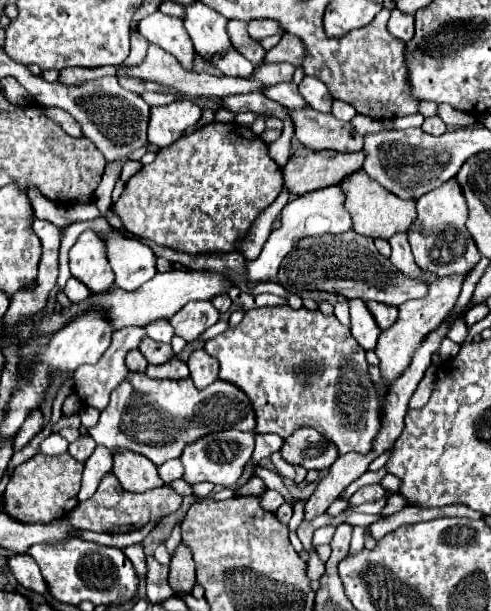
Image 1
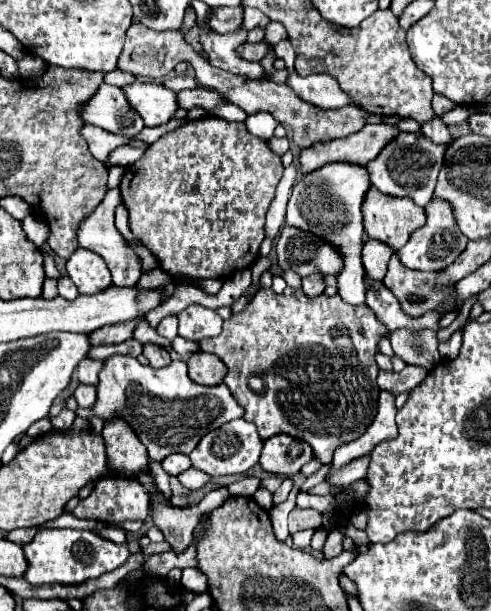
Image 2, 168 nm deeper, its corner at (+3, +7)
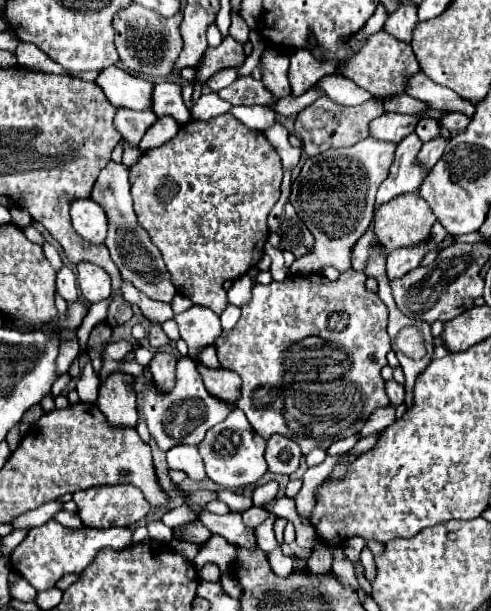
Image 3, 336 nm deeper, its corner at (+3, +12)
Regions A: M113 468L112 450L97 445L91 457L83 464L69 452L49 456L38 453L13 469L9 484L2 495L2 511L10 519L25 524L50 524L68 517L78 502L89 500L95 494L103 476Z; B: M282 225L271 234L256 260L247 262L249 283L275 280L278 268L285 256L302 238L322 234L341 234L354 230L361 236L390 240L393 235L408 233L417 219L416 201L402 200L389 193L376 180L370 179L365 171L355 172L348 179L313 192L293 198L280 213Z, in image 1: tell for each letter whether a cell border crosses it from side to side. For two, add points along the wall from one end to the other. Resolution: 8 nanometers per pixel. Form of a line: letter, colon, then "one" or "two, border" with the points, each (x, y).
A: two, border (84, 463), (81, 485), (76, 495), (78, 501)
B: two, border (340, 184), (345, 196), (343, 204), (350, 215), (352, 228)

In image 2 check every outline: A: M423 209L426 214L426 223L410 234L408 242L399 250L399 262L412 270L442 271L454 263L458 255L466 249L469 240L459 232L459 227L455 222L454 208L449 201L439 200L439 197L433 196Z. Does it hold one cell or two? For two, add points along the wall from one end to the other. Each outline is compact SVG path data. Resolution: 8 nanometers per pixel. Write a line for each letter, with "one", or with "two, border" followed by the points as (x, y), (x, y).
A: one

